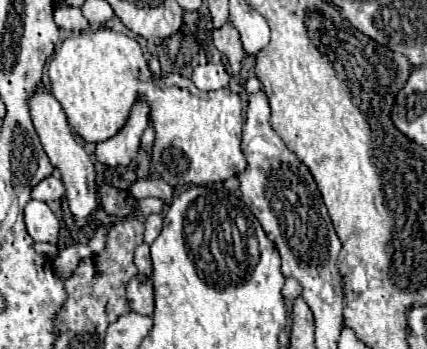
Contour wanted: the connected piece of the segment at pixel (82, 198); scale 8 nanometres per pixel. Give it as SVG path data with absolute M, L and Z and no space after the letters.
M43 83L29 95L29 111L31 111L35 131L41 139L43 151L47 153L51 165L61 171L61 181L67 189L67 201L69 201L69 209L75 217L75 223L83 227L89 221L89 217L93 215L93 211L99 207L97 183L95 183L95 163L91 161L91 157L85 153L85 149L75 139L59 101L51 95L51 91Z

